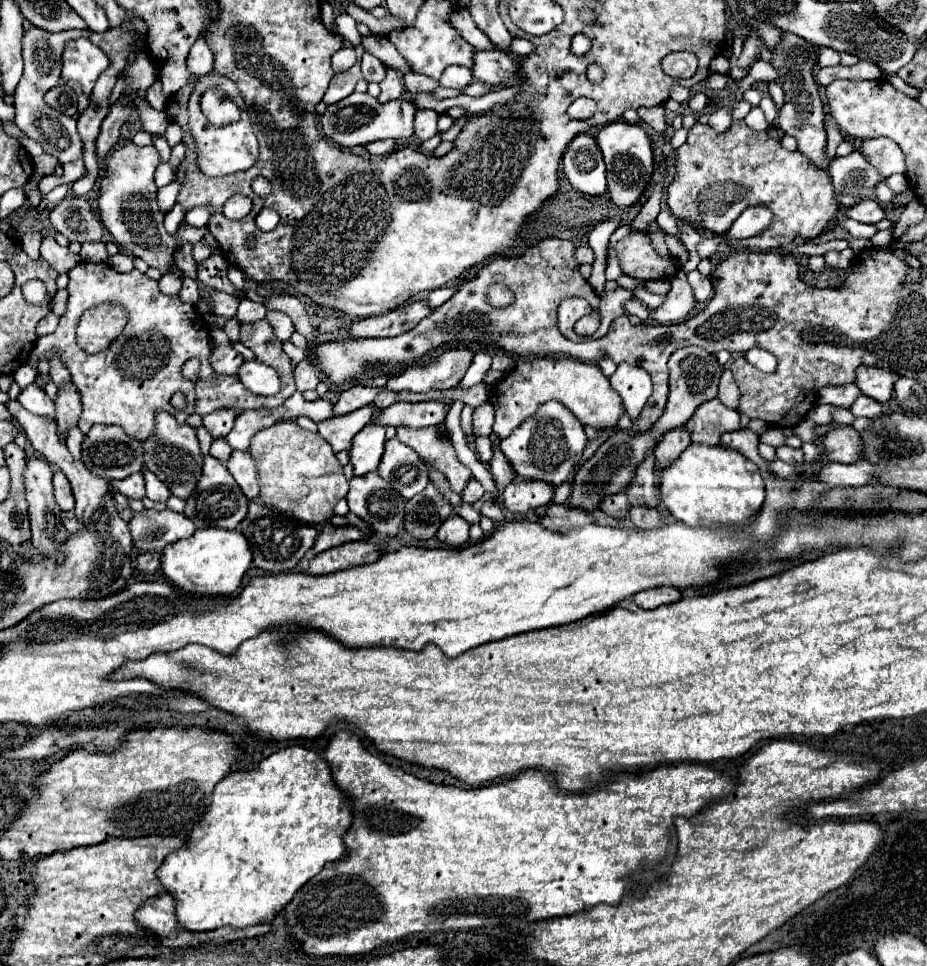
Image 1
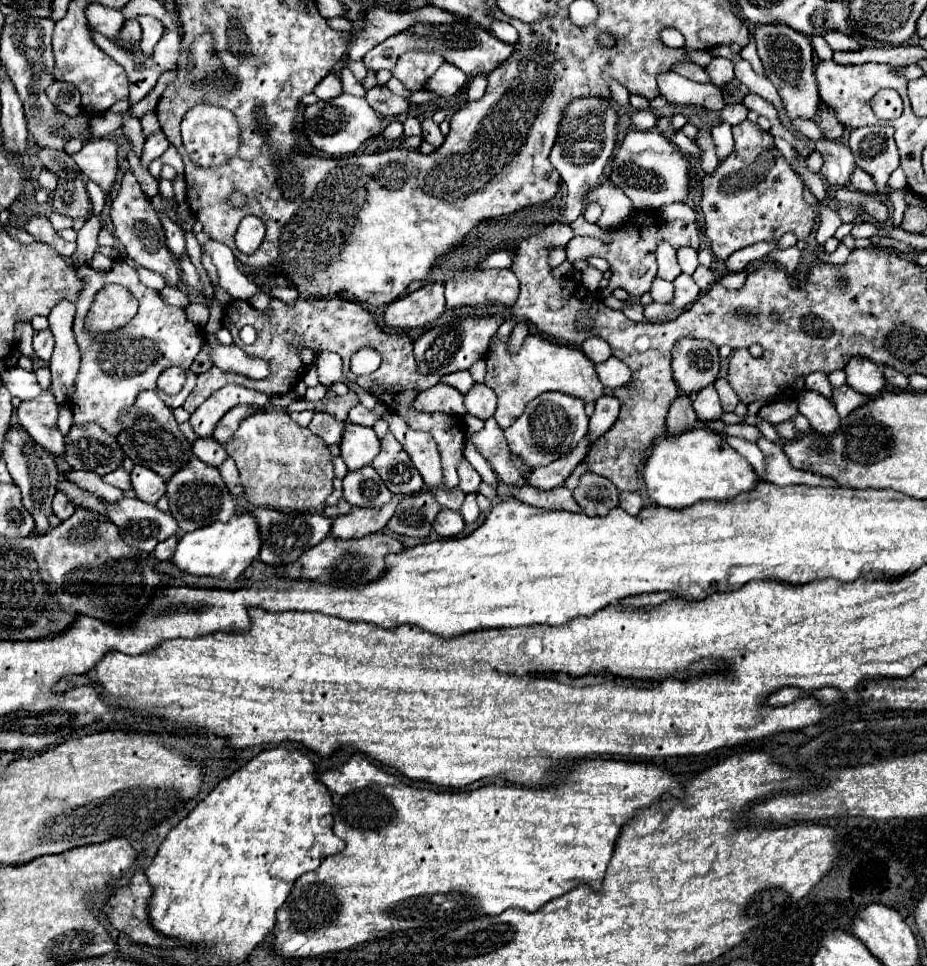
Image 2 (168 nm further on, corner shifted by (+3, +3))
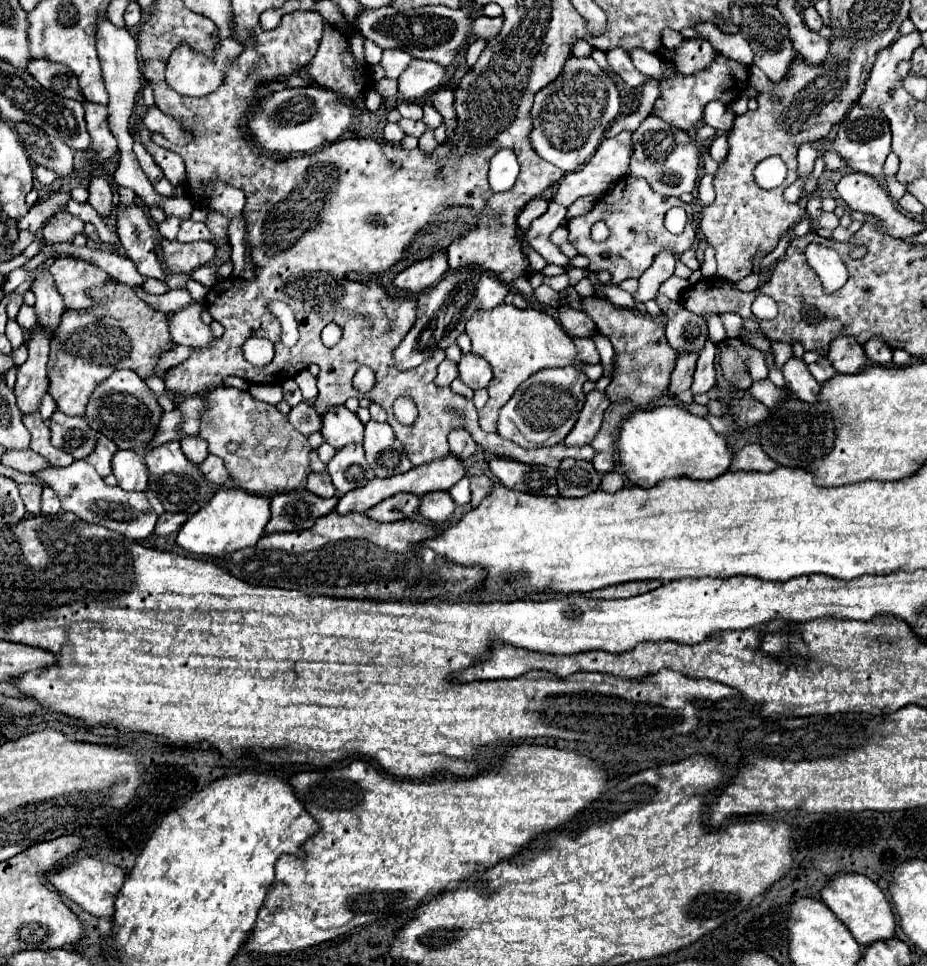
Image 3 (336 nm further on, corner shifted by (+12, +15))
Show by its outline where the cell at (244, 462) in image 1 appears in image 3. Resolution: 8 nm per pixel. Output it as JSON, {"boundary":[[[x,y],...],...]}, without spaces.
{"boundary":[[[208,456],[202,464],[200,464],[200,472],[204,474],[204,478],[216,486],[224,486],[228,484],[228,472],[224,468],[224,462],[218,456]]]}

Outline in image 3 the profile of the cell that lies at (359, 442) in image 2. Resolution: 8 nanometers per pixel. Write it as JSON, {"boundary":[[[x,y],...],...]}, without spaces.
{"boundary":[[[334,406],[334,408],[328,408],[322,414],[320,432],[322,432],[324,440],[338,450],[338,448],[342,448],[346,444],[362,442],[364,424],[346,406]]]}

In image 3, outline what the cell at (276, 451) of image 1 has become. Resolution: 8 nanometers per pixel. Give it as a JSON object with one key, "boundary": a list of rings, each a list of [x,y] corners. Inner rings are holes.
{"boundary":[[[226,386],[208,390],[204,400],[208,406],[198,434],[208,442],[208,452],[224,460],[234,486],[258,496],[272,496],[304,486],[310,474],[308,438],[294,432],[288,418],[276,406],[254,400],[246,390]],[[230,444],[238,444],[238,448],[228,448]]]}

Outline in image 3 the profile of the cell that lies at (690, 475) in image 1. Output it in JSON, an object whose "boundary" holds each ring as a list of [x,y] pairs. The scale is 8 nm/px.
{"boundary":[[[684,406],[636,410],[620,428],[618,452],[622,472],[632,484],[642,488],[650,488],[666,478],[682,476],[692,480],[712,480],[722,476],[732,462],[726,438],[716,434],[706,418],[690,414]]]}

